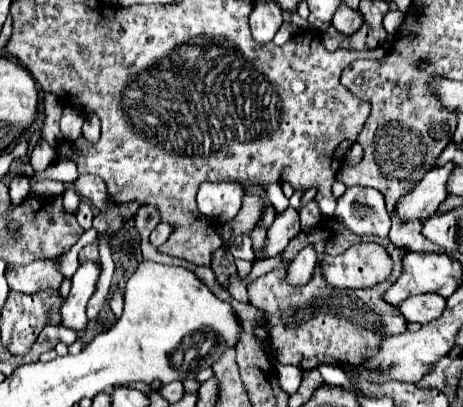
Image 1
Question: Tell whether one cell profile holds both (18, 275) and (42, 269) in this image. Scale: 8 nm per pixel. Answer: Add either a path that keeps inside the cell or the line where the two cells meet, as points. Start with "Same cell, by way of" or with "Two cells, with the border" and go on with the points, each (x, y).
Same cell, by way of (30, 277)

